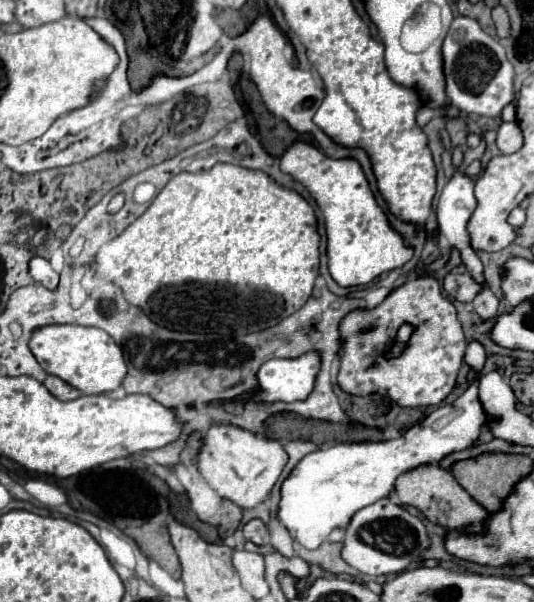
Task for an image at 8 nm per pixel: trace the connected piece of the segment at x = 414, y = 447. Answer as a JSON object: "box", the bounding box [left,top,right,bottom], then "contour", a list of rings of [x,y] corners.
{"box":[276,379,488,549],"contour":[[[476,379],[462,393],[462,397],[458,397],[458,401],[454,401],[452,405],[440,405],[424,421],[412,425],[398,439],[364,441],[364,443],[332,443],[332,445],[326,445],[326,449],[318,449],[314,453],[308,453],[306,457],[300,459],[300,463],[284,479],[284,483],[280,487],[280,503],[278,503],[276,517],[294,535],[294,539],[300,545],[304,545],[306,549],[318,549],[326,541],[330,531],[336,527],[346,527],[350,517],[358,509],[372,505],[374,501],[386,497],[392,491],[394,481],[400,473],[406,473],[406,471],[410,471],[418,465],[424,465],[424,463],[438,463],[444,455],[470,447],[478,439],[480,429],[484,427],[486,421],[488,421],[488,415],[484,413],[482,403],[478,401],[478,379]]]}

